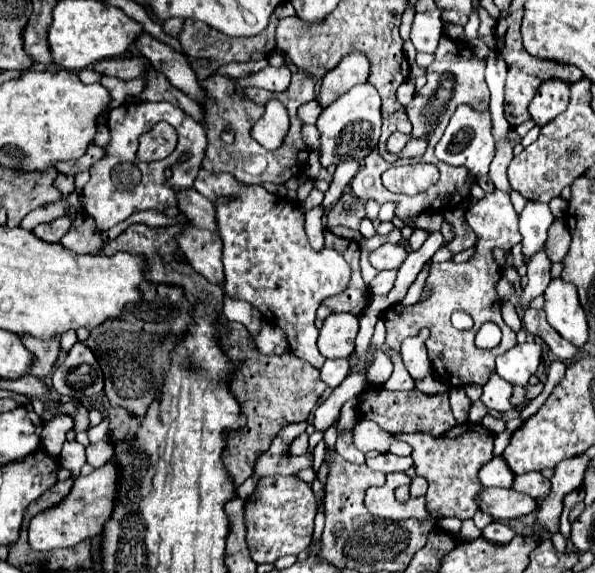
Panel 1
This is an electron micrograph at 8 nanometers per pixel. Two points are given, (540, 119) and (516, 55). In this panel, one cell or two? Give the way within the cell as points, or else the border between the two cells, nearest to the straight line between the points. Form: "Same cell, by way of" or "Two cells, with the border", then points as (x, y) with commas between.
Two cells, with the border (532, 119), (528, 106), (535, 96), (536, 88), (539, 88), (539, 85), (545, 79), (562, 79), (571, 84)

